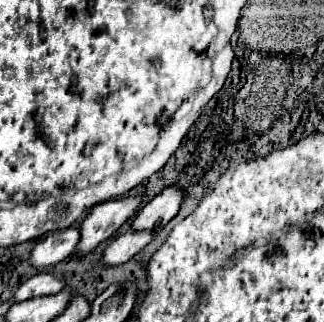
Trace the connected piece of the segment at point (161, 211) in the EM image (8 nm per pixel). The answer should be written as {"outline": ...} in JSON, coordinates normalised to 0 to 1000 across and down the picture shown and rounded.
{"outline":[[[546,581],[509,587],[497,606],[472,612],[460,630],[435,643],[435,655],[404,693],[404,711],[410,717],[478,717],[478,711],[509,705],[546,668],[559,624],[565,624],[565,599]]]}

